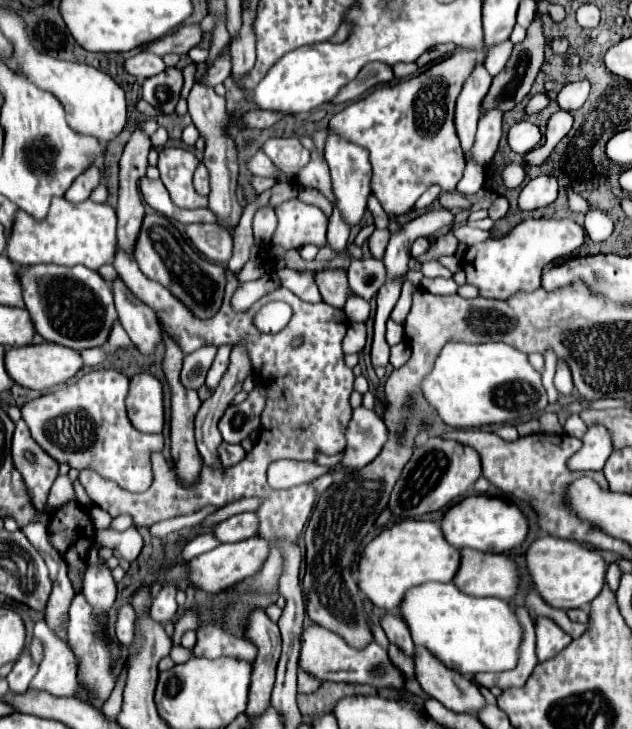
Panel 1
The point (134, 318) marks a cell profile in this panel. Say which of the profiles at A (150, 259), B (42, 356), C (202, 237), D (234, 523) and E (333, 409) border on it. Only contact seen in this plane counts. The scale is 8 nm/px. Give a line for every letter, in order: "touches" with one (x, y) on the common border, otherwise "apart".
A: apart
B: apart
C: apart
D: apart
E: touches (143, 303)

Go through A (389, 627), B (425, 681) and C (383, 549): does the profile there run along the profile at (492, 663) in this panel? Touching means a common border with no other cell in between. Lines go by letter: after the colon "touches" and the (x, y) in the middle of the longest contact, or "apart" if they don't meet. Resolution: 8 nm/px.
A: touches (407, 625)
B: touches (443, 662)
C: touches (420, 585)

